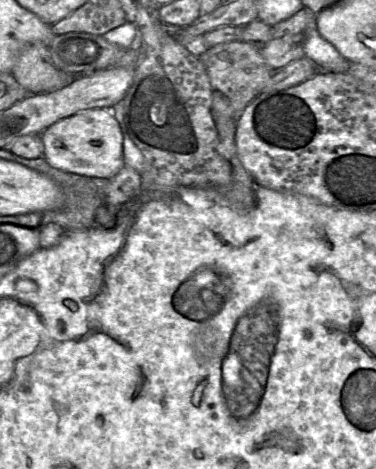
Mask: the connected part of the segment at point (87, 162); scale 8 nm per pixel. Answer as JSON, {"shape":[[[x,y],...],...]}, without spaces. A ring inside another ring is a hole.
{"shape":[[[88,109],[59,120],[40,135],[43,145],[43,158],[50,166],[83,176],[111,179],[125,165],[123,157],[123,135],[111,110]]]}

